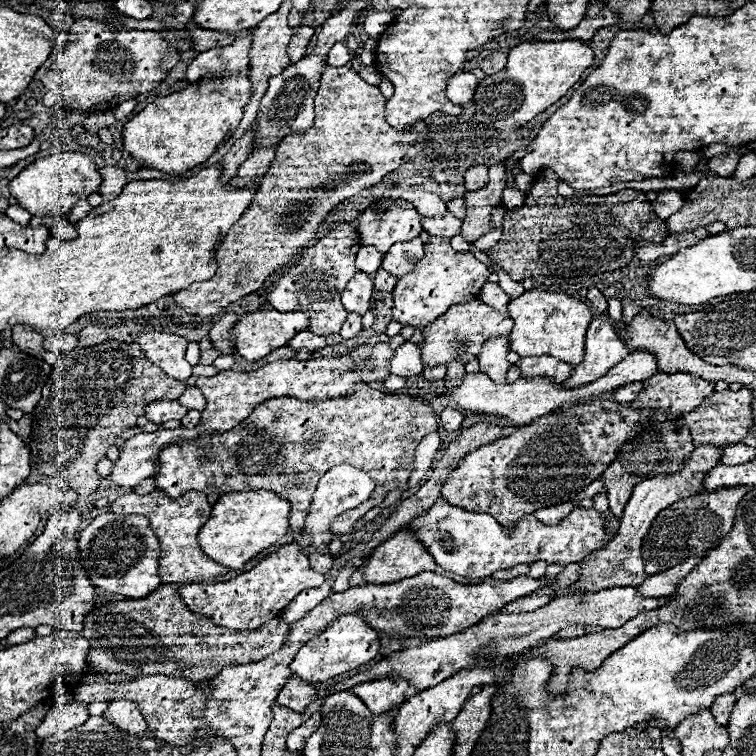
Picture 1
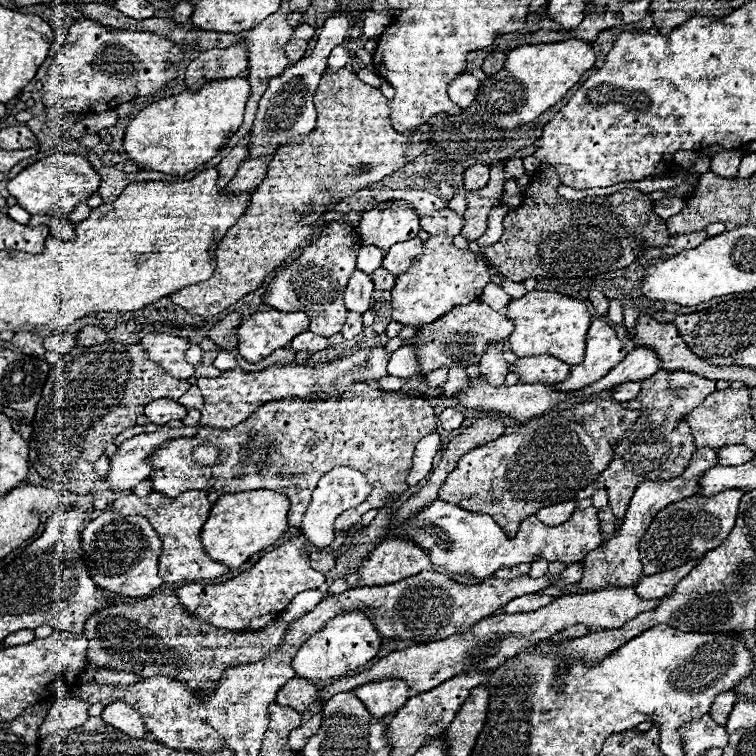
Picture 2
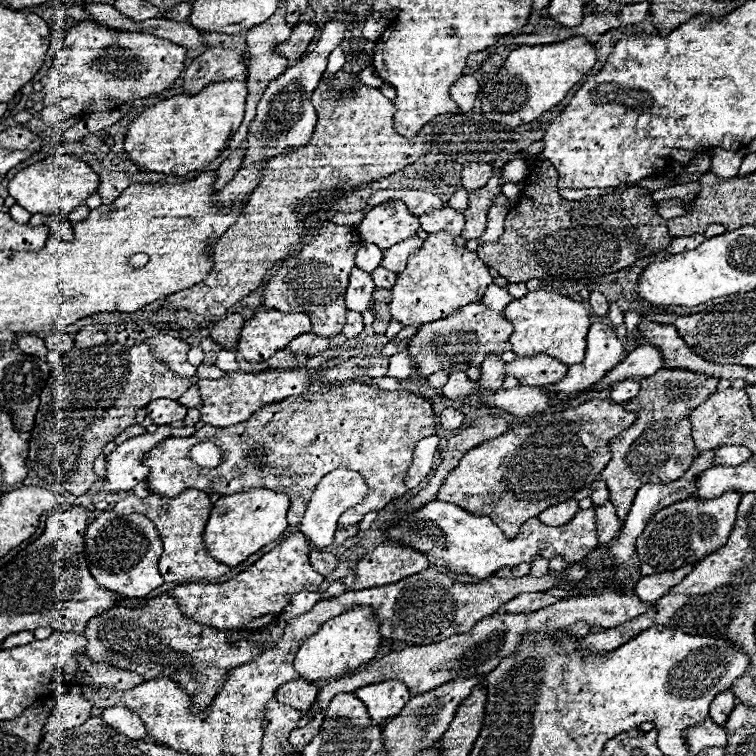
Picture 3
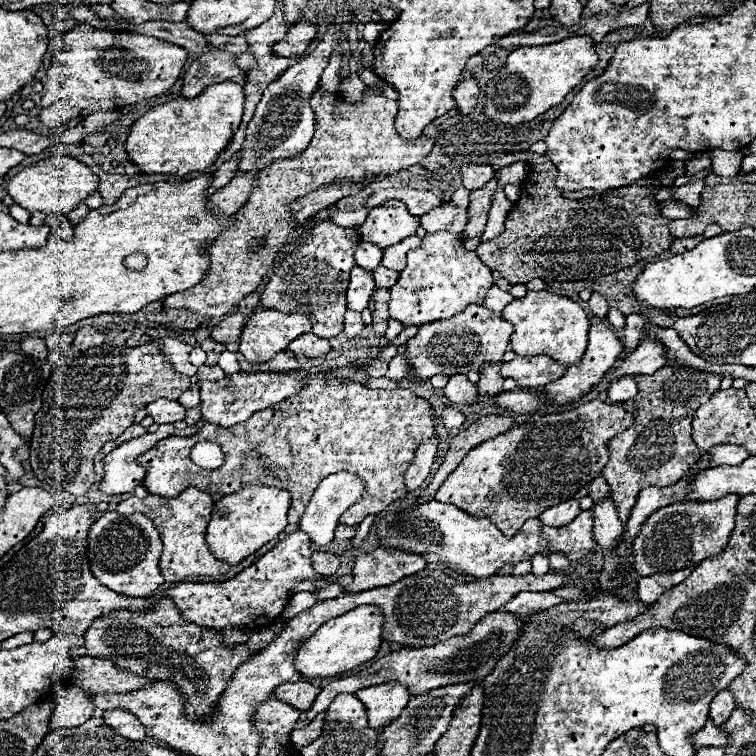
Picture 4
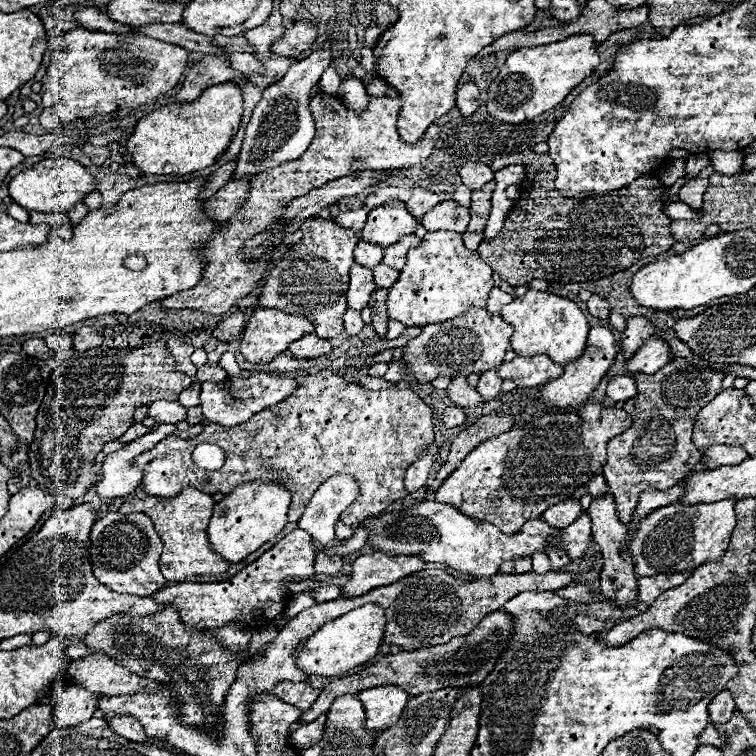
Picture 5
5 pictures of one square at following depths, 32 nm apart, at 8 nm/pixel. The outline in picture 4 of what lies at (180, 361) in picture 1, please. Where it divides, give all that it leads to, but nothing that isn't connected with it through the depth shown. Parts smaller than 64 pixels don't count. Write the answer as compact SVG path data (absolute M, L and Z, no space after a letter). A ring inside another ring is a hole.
M164 338L162 340L162 352L172 360L176 372L186 374L186 376L196 374L196 366L192 366L190 360L188 360L188 352L192 352L190 344L184 344L176 338Z

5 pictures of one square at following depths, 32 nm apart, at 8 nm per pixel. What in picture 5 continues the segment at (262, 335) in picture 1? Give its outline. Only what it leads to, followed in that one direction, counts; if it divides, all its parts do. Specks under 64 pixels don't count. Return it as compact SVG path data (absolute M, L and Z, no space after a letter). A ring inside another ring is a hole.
M256 308L250 322L244 328L242 338L240 338L240 352L252 364L270 362L272 358L282 354L288 348L288 344L292 344L294 340L298 340L306 334L312 334L312 332L314 332L314 328L312 328L312 322L308 318L284 314L284 312L274 310L274 308Z

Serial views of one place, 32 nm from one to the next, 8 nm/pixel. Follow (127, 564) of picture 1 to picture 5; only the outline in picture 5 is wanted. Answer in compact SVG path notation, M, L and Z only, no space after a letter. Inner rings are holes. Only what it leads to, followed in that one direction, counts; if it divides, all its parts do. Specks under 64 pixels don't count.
M108 512L92 526L90 562L94 576L118 594L150 596L164 588L166 580L160 574L158 560L162 554L162 540L146 514Z

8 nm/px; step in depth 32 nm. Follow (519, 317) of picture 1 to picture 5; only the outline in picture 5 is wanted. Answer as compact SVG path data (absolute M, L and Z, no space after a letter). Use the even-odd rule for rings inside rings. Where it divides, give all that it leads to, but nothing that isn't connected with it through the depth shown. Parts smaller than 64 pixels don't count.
M528 290L524 296L514 298L510 304L506 304L500 314L508 324L514 326L510 346L518 356L534 356L536 352L544 352L558 364L568 364L584 352L590 324L580 306L568 298Z

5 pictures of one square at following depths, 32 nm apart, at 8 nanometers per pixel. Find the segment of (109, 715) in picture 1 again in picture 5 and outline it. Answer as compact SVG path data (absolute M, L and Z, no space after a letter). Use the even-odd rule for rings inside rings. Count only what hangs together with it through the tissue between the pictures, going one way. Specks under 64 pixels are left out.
M116 716L116 718L108 720L108 724L110 724L110 728L112 728L116 734L124 736L126 740L140 742L140 744L146 740L144 728L142 728L142 726L138 724L138 720L132 718L132 716Z

